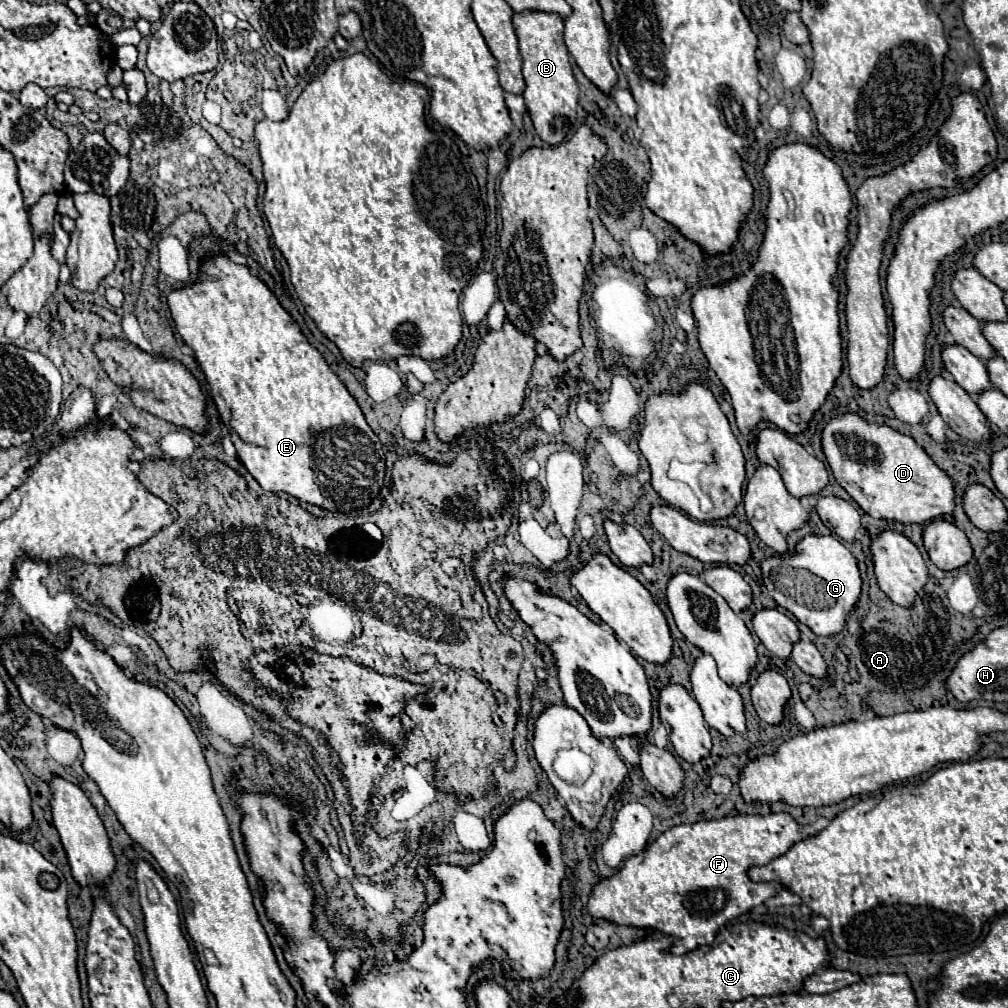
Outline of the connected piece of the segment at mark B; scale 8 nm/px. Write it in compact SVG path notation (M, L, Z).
M520 11L514 13L514 29L520 43L520 53L524 57L524 99L526 109L532 117L532 123L542 137L542 141L550 145L558 145L564 141L576 121L576 105L578 105L578 85L572 75L570 55L564 45L564 21L556 13L544 11Z

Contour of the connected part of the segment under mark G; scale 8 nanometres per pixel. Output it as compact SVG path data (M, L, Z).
M806 535L796 543L792 555L764 557L760 569L768 595L816 635L838 633L862 591L856 559L832 535Z

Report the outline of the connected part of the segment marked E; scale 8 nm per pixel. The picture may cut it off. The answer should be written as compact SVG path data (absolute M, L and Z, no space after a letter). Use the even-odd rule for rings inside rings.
M214 255L214 257L206 257L204 263L200 265L200 273L196 277L196 281L186 283L180 289L172 289L168 293L168 305L170 305L170 313L174 319L174 325L180 333L180 337L184 339L184 343L194 351L196 361L200 363L206 381L210 385L210 395L216 403L216 409L220 413L222 423L226 423L230 427L230 437L232 443L236 447L238 459L244 463L244 467L248 469L248 473L260 483L260 487L264 491L272 491L272 493L290 493L300 501L324 507L328 511L338 511L338 513L350 513L356 511L364 505L368 505L380 491L382 483L384 483L384 447L380 443L380 439L376 437L376 433L370 429L370 425L366 423L356 399L348 393L348 389L342 385L342 381L338 379L338 375L330 369L330 365L326 363L326 359L322 357L322 353L318 353L318 349L314 349L304 333L300 331L298 323L290 317L290 313L278 303L276 295L258 279L250 273L248 265L238 265L232 259L228 259L226 255Z

